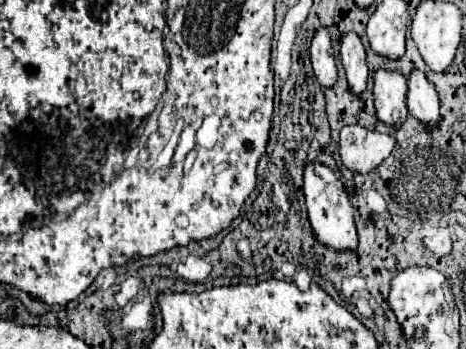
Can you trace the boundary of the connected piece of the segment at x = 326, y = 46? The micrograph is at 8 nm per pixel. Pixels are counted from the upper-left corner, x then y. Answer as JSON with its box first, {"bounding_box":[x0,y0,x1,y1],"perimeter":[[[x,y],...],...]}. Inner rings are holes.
{"bounding_box":[311,28,337,88],"perimeter":[[[319,28],[311,40],[311,64],[317,80],[323,88],[329,88],[337,80],[337,66],[335,66],[335,54],[329,38],[327,28]]]}

